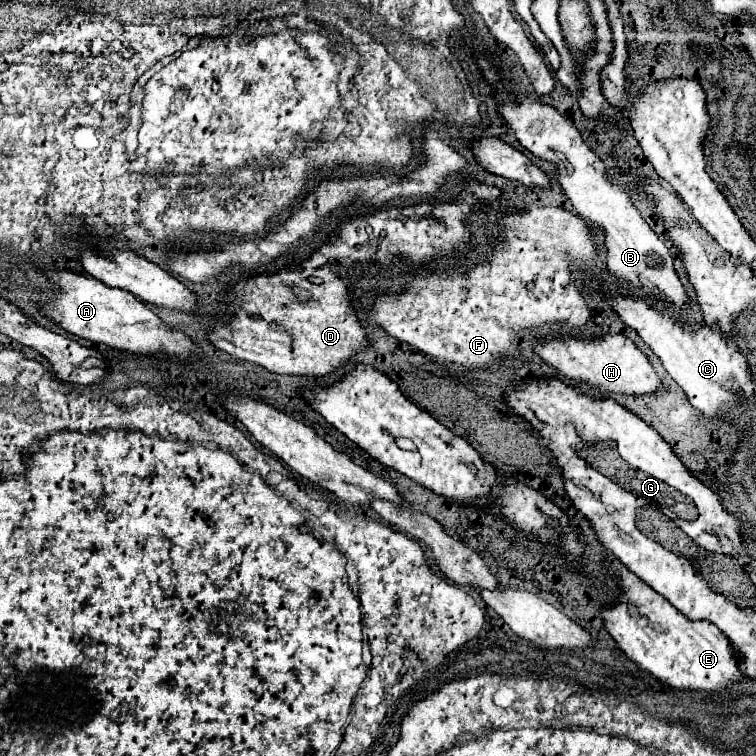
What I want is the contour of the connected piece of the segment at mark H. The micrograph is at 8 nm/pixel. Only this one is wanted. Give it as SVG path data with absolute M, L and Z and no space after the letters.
M607 334L597 340L553 340L545 344L535 344L535 352L563 376L579 382L583 380L599 396L645 396L655 394L659 388L659 376L651 366L649 358L633 344L631 338L623 334Z

